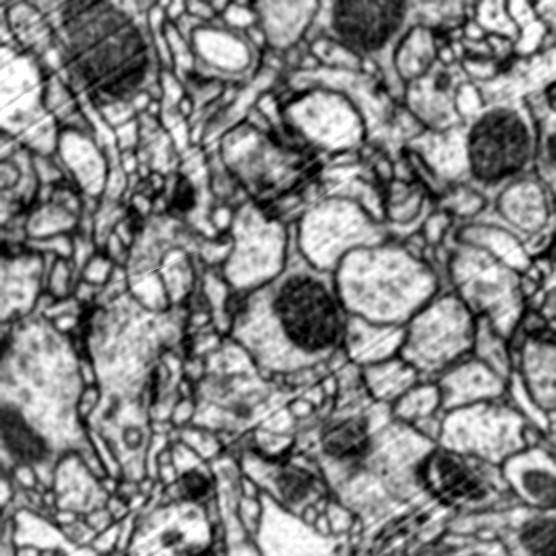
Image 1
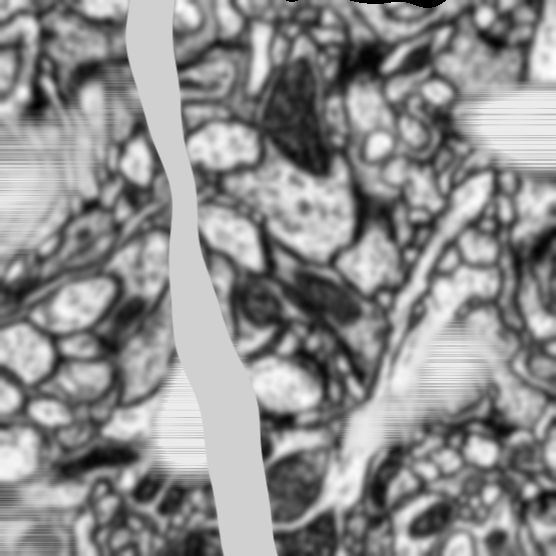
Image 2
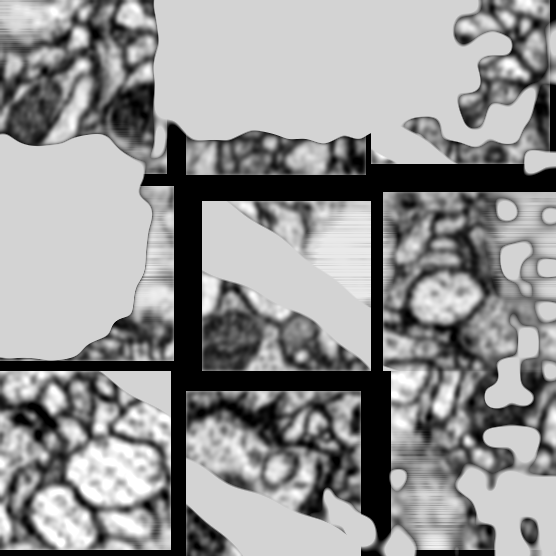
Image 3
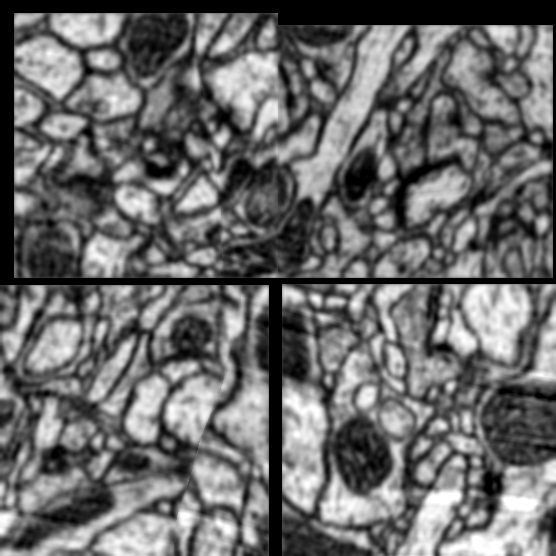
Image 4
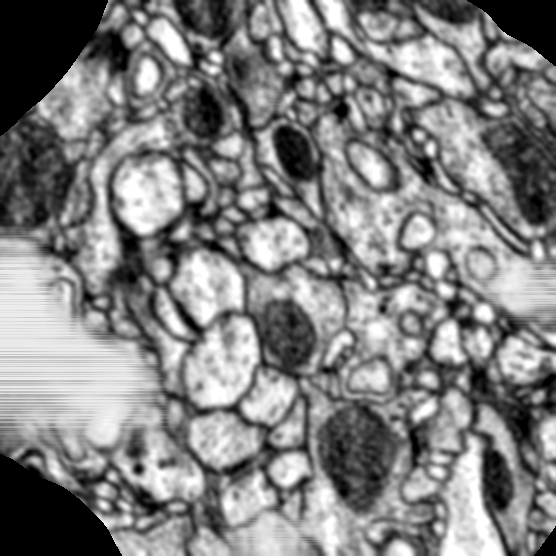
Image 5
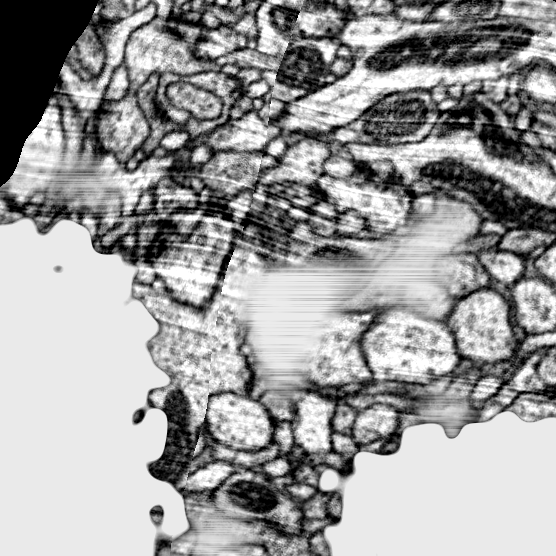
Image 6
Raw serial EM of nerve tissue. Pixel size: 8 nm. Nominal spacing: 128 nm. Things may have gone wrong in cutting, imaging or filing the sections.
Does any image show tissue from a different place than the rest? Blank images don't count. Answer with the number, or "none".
none

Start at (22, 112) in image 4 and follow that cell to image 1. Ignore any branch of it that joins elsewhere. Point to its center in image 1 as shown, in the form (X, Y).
(473, 381)

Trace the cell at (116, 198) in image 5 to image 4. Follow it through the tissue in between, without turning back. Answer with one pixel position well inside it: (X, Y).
(203, 410)

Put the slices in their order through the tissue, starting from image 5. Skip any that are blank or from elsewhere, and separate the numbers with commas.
5, 1, 3, 6, 2, 4

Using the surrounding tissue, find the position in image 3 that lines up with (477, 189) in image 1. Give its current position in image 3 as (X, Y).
(36, 376)

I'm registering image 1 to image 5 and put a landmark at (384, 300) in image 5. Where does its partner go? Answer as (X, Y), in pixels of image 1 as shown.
(216, 378)

